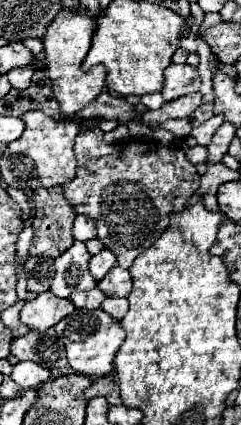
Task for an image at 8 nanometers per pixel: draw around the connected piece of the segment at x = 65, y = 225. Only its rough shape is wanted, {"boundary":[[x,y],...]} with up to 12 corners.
{"boundary":[[63,188],[33,190],[31,256],[61,256],[77,212]]}

